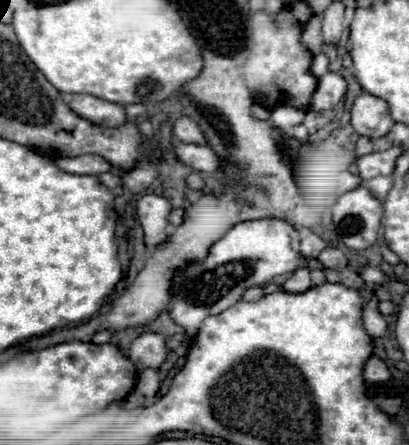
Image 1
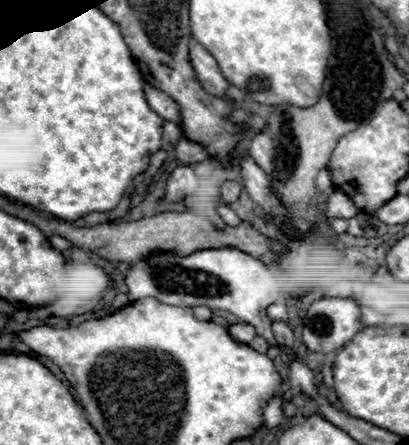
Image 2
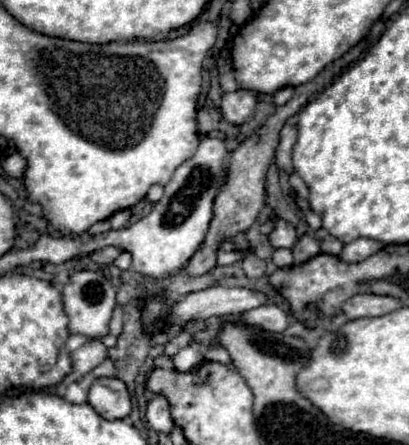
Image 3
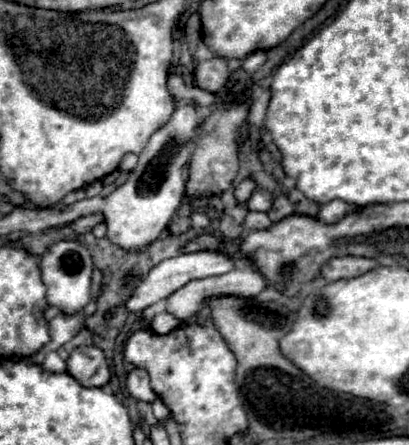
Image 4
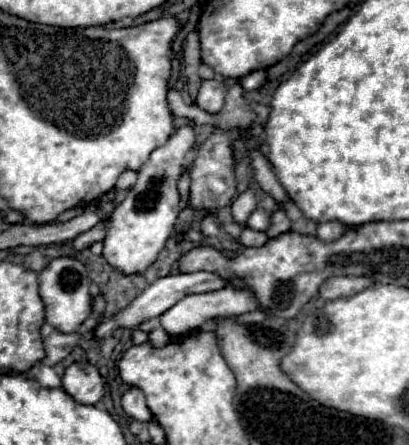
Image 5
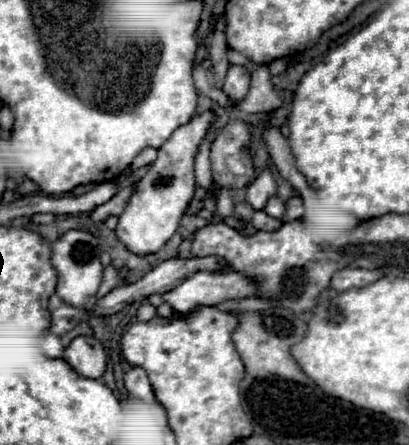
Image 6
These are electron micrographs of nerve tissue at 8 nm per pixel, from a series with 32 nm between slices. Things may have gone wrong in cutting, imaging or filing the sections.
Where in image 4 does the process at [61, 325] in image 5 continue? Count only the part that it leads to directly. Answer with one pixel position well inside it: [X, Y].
[67, 268]

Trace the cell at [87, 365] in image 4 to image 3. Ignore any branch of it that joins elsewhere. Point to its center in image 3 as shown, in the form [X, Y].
[110, 398]

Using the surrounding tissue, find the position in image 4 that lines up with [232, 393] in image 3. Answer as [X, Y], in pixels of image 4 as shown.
[213, 358]

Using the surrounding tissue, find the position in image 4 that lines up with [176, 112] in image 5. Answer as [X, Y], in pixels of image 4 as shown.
[177, 95]

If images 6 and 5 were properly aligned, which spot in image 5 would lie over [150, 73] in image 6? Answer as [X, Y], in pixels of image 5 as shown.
[125, 96]

